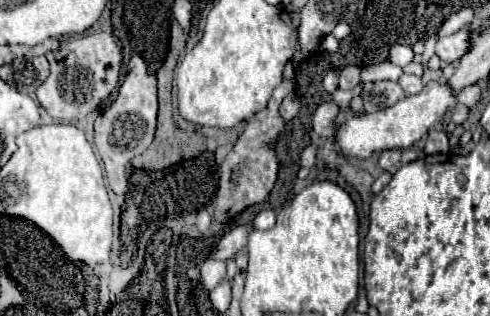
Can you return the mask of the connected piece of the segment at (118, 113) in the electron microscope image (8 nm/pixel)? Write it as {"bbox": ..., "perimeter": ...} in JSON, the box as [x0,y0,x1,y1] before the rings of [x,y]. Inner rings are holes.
{"bbox":[95,55,157,195],"perimeter":[[[133,55],[129,63],[129,73],[117,93],[117,99],[95,121],[95,147],[103,159],[109,185],[117,195],[123,195],[127,191],[131,159],[141,155],[151,145],[155,123],[157,123],[157,77],[147,71],[147,63],[139,55]]]}

